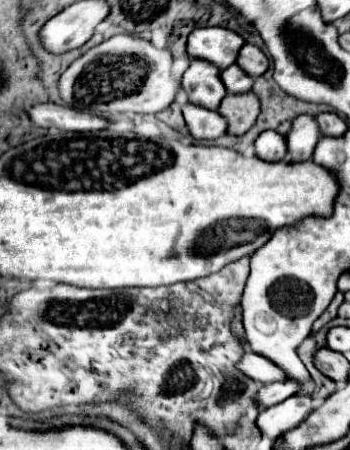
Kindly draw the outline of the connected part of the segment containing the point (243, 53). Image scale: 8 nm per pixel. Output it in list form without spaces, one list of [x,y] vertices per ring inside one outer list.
[[[245,44],[239,50],[237,66],[241,66],[241,70],[245,70],[247,74],[251,74],[255,78],[255,76],[261,76],[269,68],[269,60],[267,60],[267,56],[257,46]]]

